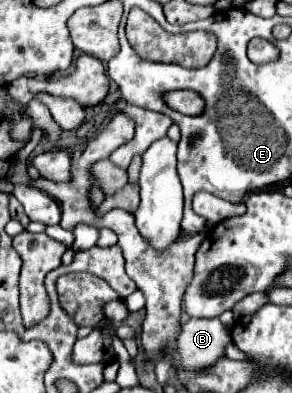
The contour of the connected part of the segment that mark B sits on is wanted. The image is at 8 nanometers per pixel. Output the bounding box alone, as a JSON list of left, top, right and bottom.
[175,319,231,371]

